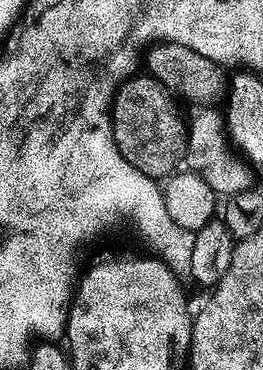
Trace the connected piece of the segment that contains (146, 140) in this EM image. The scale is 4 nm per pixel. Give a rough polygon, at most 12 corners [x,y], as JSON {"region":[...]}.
{"region":[[133,76],[110,107],[118,152],[148,178],[185,161],[171,90]]}

